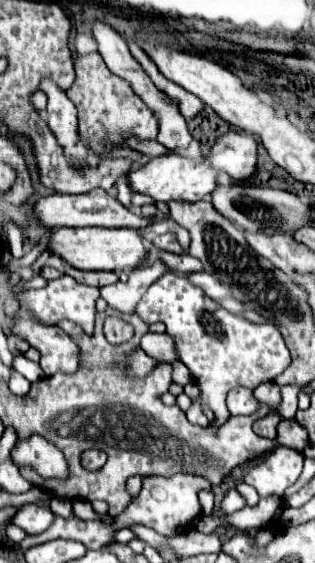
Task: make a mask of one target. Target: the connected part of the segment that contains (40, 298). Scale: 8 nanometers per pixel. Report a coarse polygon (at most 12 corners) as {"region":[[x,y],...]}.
{"region":[[71,276],[17,292],[21,312],[93,332],[99,288]]}

